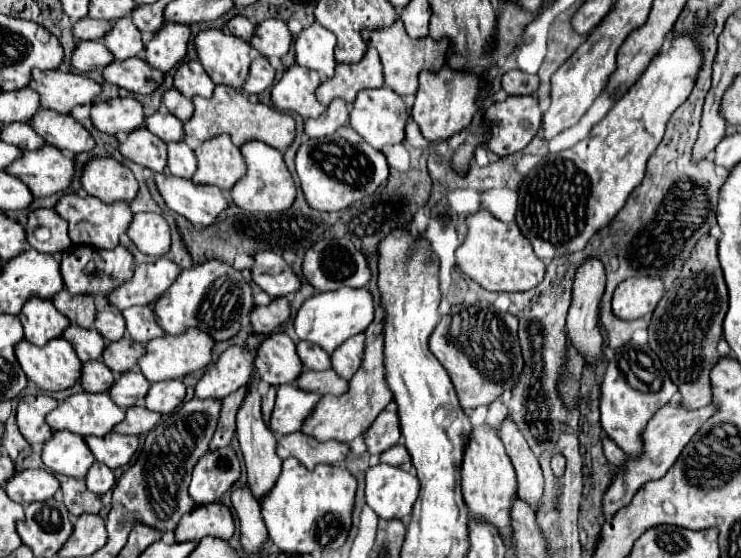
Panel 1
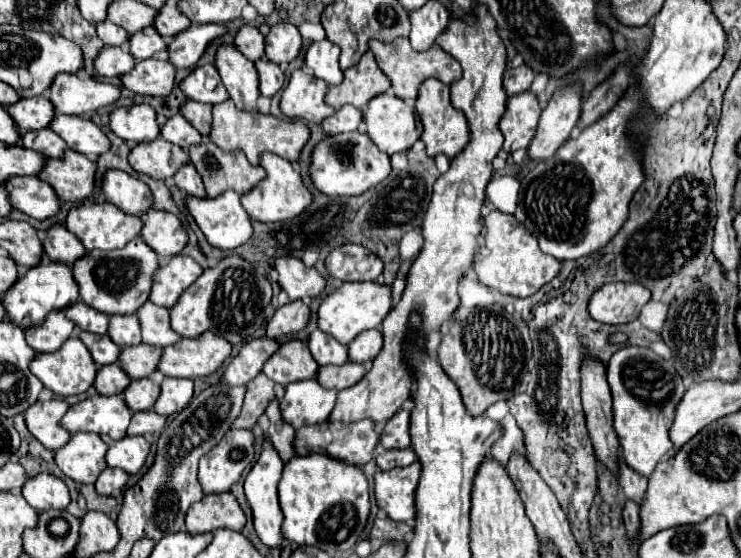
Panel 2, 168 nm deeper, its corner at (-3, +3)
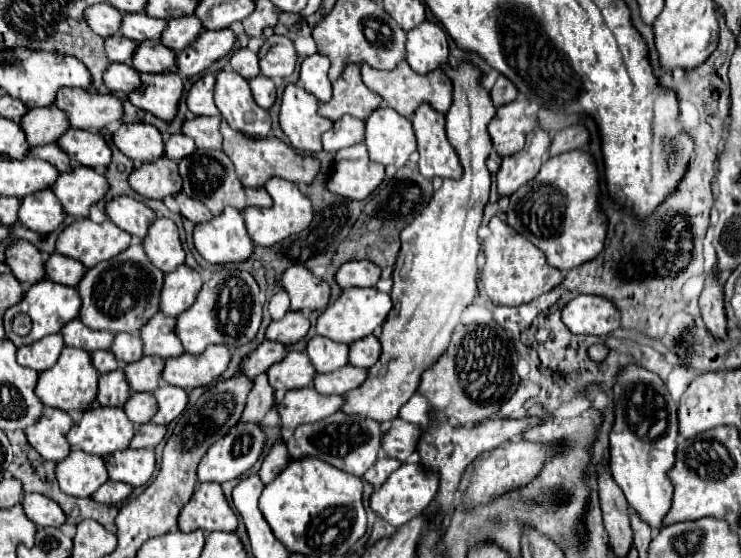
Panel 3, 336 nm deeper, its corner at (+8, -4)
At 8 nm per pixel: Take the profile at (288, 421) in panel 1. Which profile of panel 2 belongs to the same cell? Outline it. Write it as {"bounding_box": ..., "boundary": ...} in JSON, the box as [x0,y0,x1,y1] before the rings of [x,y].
{"bounding_box":[281,379,337,429],"boundary":[[[315,379],[297,381],[287,385],[281,401],[283,419],[295,429],[303,425],[315,425],[329,419],[335,407],[337,391],[321,387]]]}

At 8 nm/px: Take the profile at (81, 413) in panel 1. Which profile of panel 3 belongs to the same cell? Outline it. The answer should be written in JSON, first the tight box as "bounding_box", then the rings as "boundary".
{"bounding_box":[66,406,134,456],"boundary":[[[108,406],[88,408],[66,434],[72,448],[98,456],[128,448],[132,436],[134,424],[126,418],[124,410]]]}

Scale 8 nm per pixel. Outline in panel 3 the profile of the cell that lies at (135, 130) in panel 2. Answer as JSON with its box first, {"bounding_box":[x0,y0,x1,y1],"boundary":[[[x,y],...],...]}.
{"bounding_box":[112,122,164,164],"boundary":[[[146,122],[120,124],[118,130],[112,134],[112,140],[116,148],[124,156],[136,160],[136,164],[156,160],[164,152],[164,144],[162,144],[162,136],[158,128]]]}

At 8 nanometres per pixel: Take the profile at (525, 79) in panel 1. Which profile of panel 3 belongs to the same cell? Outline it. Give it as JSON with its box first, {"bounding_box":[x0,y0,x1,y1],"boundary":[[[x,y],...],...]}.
{"bounding_box":[490,74,518,108],"boundary":[[[500,74],[498,80],[496,80],[496,84],[494,84],[492,90],[490,90],[490,98],[492,98],[494,106],[500,108],[500,106],[516,100],[516,96],[518,96],[518,90],[516,90],[514,82],[512,82],[510,78],[506,78],[506,76]]]}

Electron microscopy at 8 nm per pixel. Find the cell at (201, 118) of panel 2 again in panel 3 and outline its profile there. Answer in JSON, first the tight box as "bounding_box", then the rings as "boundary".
{"bounding_box":[182,116,220,150],"boundary":[[[194,116],[184,120],[182,132],[190,136],[200,150],[220,150],[220,116]]]}

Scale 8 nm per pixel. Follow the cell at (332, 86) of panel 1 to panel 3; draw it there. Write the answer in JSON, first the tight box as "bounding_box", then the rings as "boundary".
{"bounding_box":[320,64,382,122],"boundary":[[[348,64],[340,78],[332,82],[332,86],[334,86],[332,100],[320,104],[320,114],[330,118],[332,122],[338,120],[342,114],[366,120],[368,114],[376,110],[382,102],[382,98],[376,92],[364,86],[358,64]]]}

